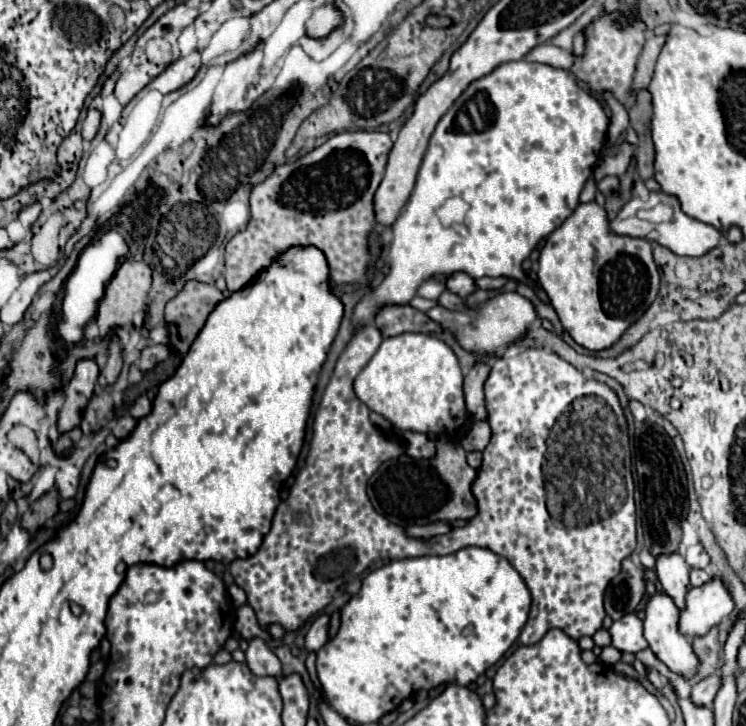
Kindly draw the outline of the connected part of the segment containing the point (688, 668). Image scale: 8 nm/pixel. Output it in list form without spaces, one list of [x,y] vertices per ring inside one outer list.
[[[656,590],[648,602],[646,602],[646,618],[644,618],[644,638],[648,640],[648,646],[654,650],[654,654],[672,670],[682,674],[682,678],[692,678],[696,668],[698,668],[698,656],[692,650],[692,644],[688,638],[684,638],[678,632],[678,608],[674,604],[674,600],[664,592],[664,590]]]

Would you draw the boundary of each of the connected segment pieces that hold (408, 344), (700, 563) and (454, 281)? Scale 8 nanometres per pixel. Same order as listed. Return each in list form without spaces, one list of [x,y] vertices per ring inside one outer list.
[[[404,332],[392,338],[386,338],[372,360],[364,366],[354,382],[356,396],[374,412],[388,418],[398,430],[412,430],[430,436],[446,434],[450,440],[460,440],[464,436],[464,416],[468,416],[464,406],[462,392],[462,370],[454,352],[438,338],[430,334]]]
[[[700,542],[688,548],[688,552],[686,552],[686,562],[688,562],[690,568],[706,568],[706,566],[710,564],[710,558],[708,558],[708,554],[706,554],[706,550],[702,548]]]
[[[456,272],[456,274],[448,276],[446,288],[448,288],[450,292],[454,292],[454,294],[458,294],[458,296],[464,298],[464,296],[468,296],[468,294],[472,294],[472,292],[476,290],[476,284],[474,284],[474,280],[472,280],[468,274]]]

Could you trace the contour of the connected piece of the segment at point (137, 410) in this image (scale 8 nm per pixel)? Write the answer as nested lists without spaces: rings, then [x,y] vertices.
[[[138,396],[138,398],[136,398],[136,402],[134,402],[134,404],[132,404],[132,408],[130,408],[130,414],[138,420],[138,418],[144,418],[150,410],[152,410],[150,400],[148,400],[146,396]]]

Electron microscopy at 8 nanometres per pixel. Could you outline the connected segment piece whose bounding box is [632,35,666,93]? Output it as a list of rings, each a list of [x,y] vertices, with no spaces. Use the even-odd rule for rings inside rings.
[[[652,35],[651,38],[647,39],[637,62],[636,72],[632,82],[632,92],[638,93],[640,90],[648,87],[653,75],[657,57],[666,41],[666,39],[661,38],[665,37],[665,35],[655,36],[654,41],[654,35]]]

